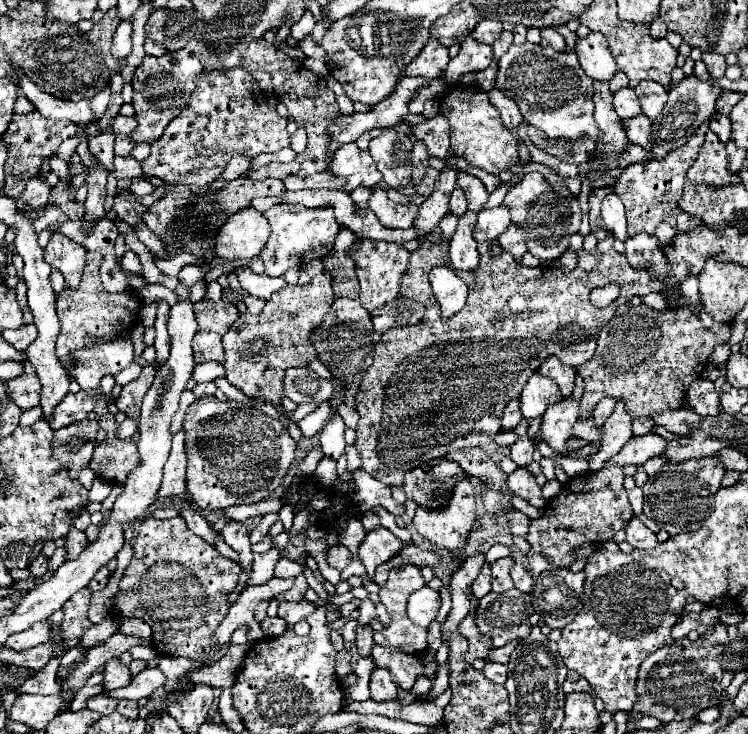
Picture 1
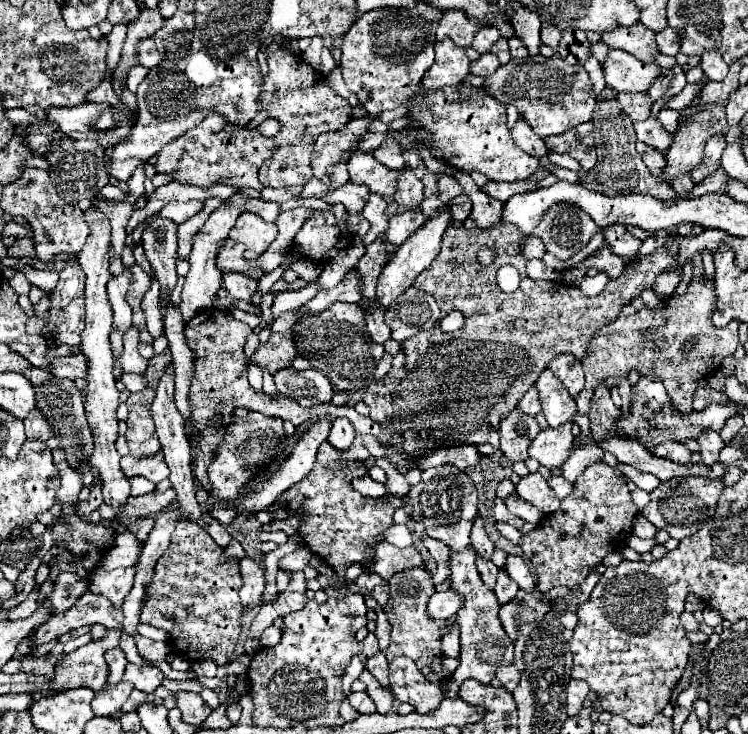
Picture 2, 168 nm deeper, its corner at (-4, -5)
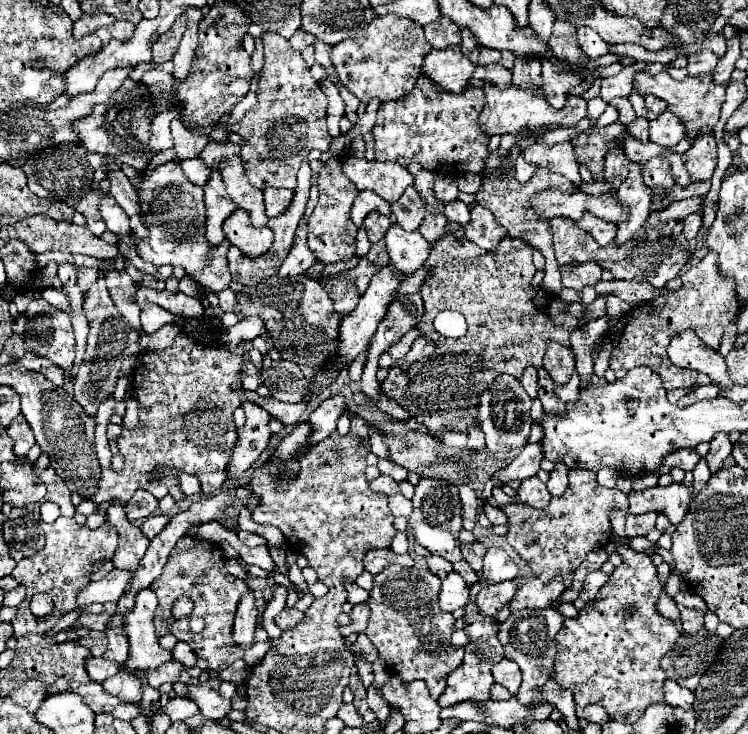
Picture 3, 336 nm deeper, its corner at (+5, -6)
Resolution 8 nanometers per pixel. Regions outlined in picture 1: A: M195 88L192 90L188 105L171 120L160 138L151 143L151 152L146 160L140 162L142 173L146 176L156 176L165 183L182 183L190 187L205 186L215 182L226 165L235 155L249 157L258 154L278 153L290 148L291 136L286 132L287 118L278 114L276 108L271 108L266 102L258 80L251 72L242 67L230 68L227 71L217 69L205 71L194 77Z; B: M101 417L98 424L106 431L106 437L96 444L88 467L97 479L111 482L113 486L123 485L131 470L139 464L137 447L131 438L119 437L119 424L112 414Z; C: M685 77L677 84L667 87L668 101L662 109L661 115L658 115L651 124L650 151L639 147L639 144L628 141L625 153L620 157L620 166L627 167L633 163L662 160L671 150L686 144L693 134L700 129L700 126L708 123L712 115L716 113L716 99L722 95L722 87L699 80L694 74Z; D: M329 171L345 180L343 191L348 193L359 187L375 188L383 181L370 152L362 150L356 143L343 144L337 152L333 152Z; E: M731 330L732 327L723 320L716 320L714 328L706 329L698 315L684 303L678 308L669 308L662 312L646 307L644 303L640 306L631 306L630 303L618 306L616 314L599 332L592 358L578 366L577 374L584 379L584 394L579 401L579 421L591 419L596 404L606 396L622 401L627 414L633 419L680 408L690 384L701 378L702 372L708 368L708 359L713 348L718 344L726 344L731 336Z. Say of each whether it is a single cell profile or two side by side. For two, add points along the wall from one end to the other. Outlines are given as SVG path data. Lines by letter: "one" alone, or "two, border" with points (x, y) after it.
A: one
B: one
C: one
D: one
E: one

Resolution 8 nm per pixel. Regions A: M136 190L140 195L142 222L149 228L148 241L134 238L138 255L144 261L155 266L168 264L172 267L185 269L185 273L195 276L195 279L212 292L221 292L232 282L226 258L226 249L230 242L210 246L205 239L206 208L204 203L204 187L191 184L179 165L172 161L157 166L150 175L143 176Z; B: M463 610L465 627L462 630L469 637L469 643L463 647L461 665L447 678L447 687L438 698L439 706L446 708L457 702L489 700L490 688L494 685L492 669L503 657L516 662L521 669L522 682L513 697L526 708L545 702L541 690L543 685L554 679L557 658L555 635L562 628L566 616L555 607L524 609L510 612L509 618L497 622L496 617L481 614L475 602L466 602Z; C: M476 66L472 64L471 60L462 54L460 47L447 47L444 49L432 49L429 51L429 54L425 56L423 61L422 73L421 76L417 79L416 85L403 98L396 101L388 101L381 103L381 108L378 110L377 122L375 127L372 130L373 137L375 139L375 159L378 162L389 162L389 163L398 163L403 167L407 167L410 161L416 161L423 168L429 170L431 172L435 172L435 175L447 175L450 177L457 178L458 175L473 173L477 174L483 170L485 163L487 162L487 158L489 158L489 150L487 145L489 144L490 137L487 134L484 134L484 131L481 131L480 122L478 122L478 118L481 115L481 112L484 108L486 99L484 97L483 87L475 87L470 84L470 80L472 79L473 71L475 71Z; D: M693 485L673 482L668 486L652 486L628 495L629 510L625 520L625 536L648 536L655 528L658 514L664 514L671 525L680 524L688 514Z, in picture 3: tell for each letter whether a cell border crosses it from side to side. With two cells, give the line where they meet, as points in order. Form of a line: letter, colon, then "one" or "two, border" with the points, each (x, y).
A: one
B: two, border (500, 622), (498, 624), (497, 638), (502, 646), (504, 656)
C: two, border (421, 73), (439, 88), (453, 92), (459, 92), (470, 84)
D: two, border (628, 514), (640, 514), (650, 510), (657, 514)

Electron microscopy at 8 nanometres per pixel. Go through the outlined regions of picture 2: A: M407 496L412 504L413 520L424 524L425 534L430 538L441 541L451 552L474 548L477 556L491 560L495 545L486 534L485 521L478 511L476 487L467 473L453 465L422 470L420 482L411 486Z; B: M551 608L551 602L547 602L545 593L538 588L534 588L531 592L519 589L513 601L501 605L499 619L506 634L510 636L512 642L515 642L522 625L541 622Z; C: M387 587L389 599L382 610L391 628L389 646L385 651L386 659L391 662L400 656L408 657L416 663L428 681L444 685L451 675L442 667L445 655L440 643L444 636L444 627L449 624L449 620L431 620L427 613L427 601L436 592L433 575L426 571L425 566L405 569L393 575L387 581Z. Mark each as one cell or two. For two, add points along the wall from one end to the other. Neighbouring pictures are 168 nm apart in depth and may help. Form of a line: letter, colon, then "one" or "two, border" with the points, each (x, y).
A: two, border (479, 514), (473, 520), (470, 529), (471, 547)
B: one
C: one

